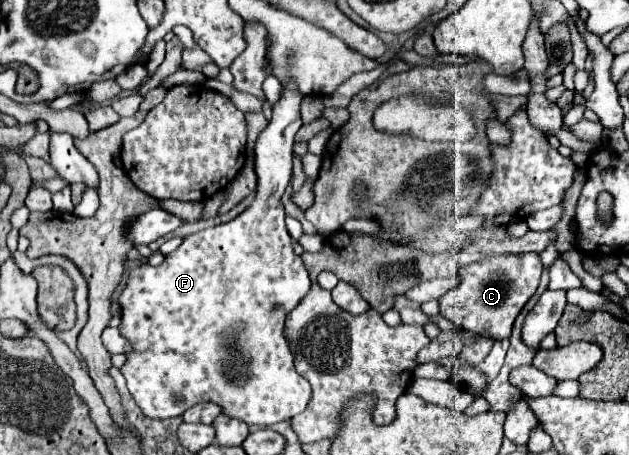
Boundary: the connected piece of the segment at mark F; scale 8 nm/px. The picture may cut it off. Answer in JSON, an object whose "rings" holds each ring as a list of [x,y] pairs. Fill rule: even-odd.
{"rings":[[[289,80],[287,84],[281,86],[281,100],[277,100],[277,104],[273,106],[273,116],[267,124],[267,128],[261,132],[257,146],[255,146],[255,170],[257,170],[257,178],[259,178],[259,186],[257,186],[257,196],[253,200],[253,204],[239,214],[235,220],[227,222],[227,224],[219,224],[207,230],[201,230],[197,234],[191,234],[183,240],[183,244],[165,258],[165,262],[157,268],[153,266],[139,266],[135,268],[129,278],[127,284],[119,296],[119,304],[121,304],[121,314],[123,314],[123,322],[121,322],[121,332],[123,336],[133,344],[133,352],[127,354],[127,362],[121,368],[123,376],[127,378],[127,388],[131,392],[131,396],[135,398],[137,406],[141,408],[141,412],[149,418],[171,418],[171,416],[181,416],[187,408],[199,404],[199,402],[215,402],[223,408],[223,414],[239,418],[243,422],[247,422],[249,426],[271,426],[275,422],[281,420],[289,420],[291,416],[297,416],[299,412],[305,410],[307,402],[311,400],[311,388],[309,382],[299,376],[295,372],[295,364],[293,364],[293,354],[289,350],[289,344],[283,336],[283,322],[287,318],[287,314],[303,300],[303,296],[309,292],[311,288],[311,280],[307,276],[307,270],[301,262],[301,256],[297,256],[293,252],[293,240],[285,228],[285,212],[281,206],[281,196],[291,180],[291,160],[293,160],[293,138],[297,134],[297,130],[301,128],[301,116],[299,116],[299,106],[303,100],[303,94],[299,92],[299,88],[295,86],[293,80]]]}

